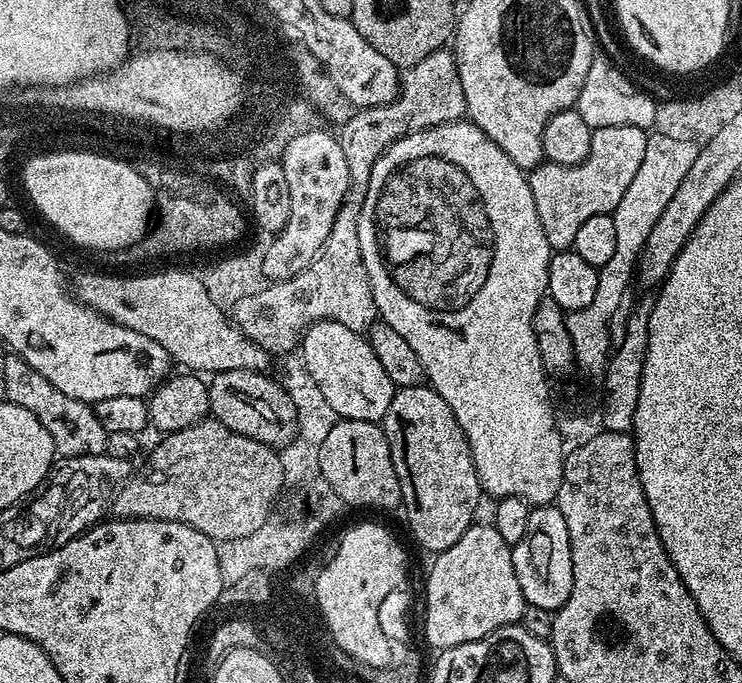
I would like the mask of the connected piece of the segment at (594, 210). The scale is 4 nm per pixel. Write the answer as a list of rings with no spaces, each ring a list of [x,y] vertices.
[[[638,126],[597,128],[592,133],[590,154],[581,164],[562,166],[544,162],[527,173],[542,234],[546,234],[546,242],[553,250],[569,251],[578,230],[589,218],[594,218],[594,214],[611,214],[622,202],[622,194],[626,194],[634,174],[638,174],[638,166],[642,166],[648,138],[649,133]]]

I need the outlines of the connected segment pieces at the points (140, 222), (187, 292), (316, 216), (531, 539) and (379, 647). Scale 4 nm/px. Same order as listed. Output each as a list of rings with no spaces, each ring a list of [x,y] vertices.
[[[91,154],[47,156],[45,161],[30,166],[28,184],[34,186],[31,203],[40,204],[41,210],[64,228],[65,238],[84,248],[115,254],[150,230],[154,216],[152,190],[142,174],[125,160],[95,160]]]
[[[168,268],[165,272],[148,272],[145,276],[103,276],[100,272],[84,272],[76,280],[74,292],[100,315],[107,316],[130,330],[138,330],[138,334],[146,334],[146,338],[154,338],[154,342],[158,342],[158,346],[162,346],[162,350],[166,350],[166,354],[181,369],[193,374],[215,374],[226,370],[269,371],[270,353],[246,338],[246,334],[242,334],[231,315],[217,304],[206,286],[202,286],[195,271],[183,272],[180,268]]]
[[[307,130],[285,148],[282,163],[286,170],[286,186],[290,189],[290,218],[286,218],[286,226],[271,237],[268,249],[263,249],[264,261],[262,270],[269,281],[289,280],[294,278],[322,250],[326,238],[330,238],[330,230],[334,228],[334,218],[344,201],[348,189],[348,171],[346,157],[342,154],[342,146],[335,135],[328,132]]]
[[[555,503],[533,507],[528,513],[526,536],[522,542],[512,545],[514,574],[518,574],[518,586],[522,586],[525,605],[542,606],[553,614],[570,598],[574,586],[574,566],[570,558],[570,534],[566,518]]]
[[[356,524],[348,528],[340,536],[340,545],[336,553],[328,560],[328,565],[316,576],[315,607],[327,613],[332,630],[336,633],[337,640],[344,648],[348,648],[352,655],[367,660],[370,664],[384,664],[389,657],[388,644],[377,627],[379,606],[385,601],[386,594],[399,589],[405,582],[404,567],[408,560],[404,557],[404,548],[396,541],[396,536],[388,528],[380,524]]]

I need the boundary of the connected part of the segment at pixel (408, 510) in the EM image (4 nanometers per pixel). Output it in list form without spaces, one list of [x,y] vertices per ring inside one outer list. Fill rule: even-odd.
[[[419,384],[413,388],[401,388],[390,402],[390,410],[386,410],[382,427],[390,446],[394,470],[398,474],[402,513],[408,519],[413,538],[429,554],[454,546],[454,542],[458,542],[458,538],[462,538],[462,534],[466,534],[468,527],[477,519],[476,511],[482,499],[474,458],[470,454],[468,439],[462,434],[462,426],[458,426],[458,418],[454,418],[454,410],[450,410],[450,406],[446,406],[446,402],[430,386]]]

